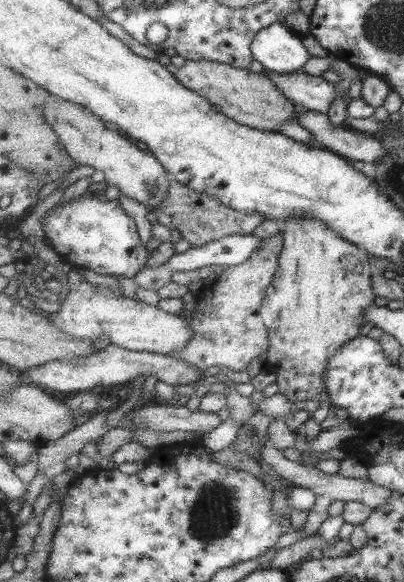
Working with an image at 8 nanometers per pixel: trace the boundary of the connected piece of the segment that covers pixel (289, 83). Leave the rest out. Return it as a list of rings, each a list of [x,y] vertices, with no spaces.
[[[264,71],[275,81],[285,97],[296,102],[301,109],[328,113],[336,98],[336,84],[326,81],[321,76],[309,75],[303,71],[290,74]]]

